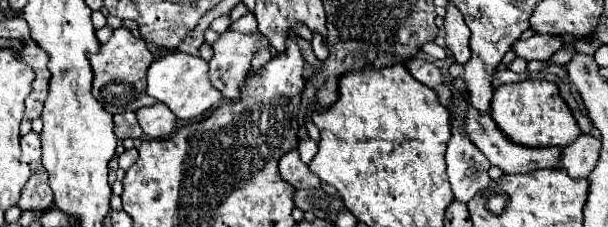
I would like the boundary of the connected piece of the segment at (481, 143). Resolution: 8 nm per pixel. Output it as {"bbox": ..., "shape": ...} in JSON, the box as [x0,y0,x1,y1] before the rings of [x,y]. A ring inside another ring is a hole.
{"bbox":[463,99,561,173],"shape":[[[467,99],[467,115],[465,115],[465,123],[463,123],[463,131],[469,137],[471,143],[475,143],[475,147],[495,165],[499,167],[503,173],[527,173],[527,171],[535,171],[535,169],[543,169],[543,167],[555,167],[555,163],[559,161],[561,149],[553,149],[553,147],[541,147],[541,149],[531,149],[531,147],[517,147],[515,143],[507,141],[507,137],[497,129],[495,121],[489,115],[481,115],[471,101]]]}

